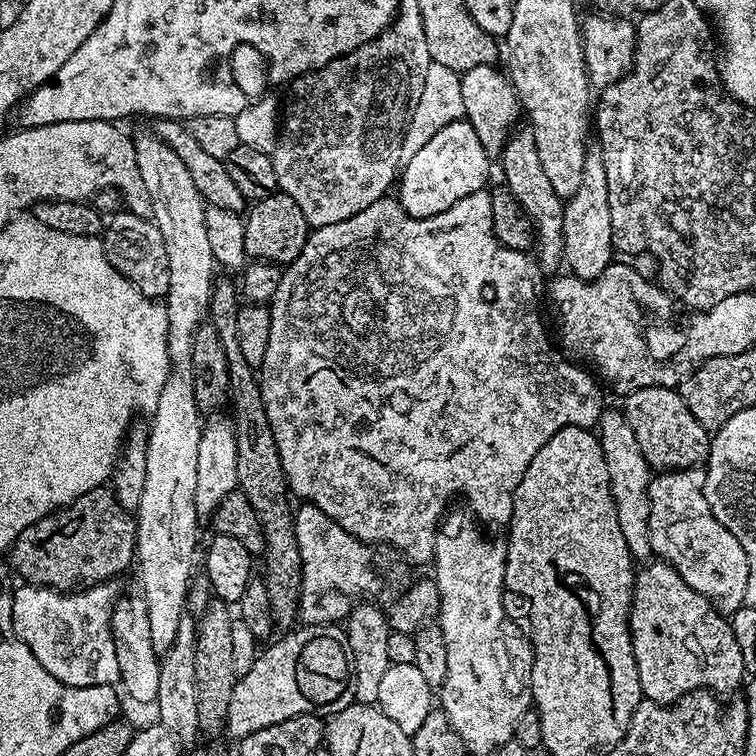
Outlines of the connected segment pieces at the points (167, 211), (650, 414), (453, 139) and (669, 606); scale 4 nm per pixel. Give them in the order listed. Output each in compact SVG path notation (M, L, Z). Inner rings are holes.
M151 131L144 132L139 137L138 135L135 137L134 143L136 145L136 157L138 158L138 170L142 174L142 181L146 184L147 193L150 194L150 198L152 199L152 219L155 220L156 225L158 226L158 230L162 230L162 238L166 242L166 258L170 258L170 286L168 287L168 295L166 297L166 307L168 309L168 357L171 358L172 362L172 372L175 374L169 375L168 378L168 384L164 388L164 393L160 395L160 398L158 400L158 406L156 407L154 415L151 417L152 420L152 432L151 428L150 431L147 433L146 436L146 445L147 448L145 450L145 462L146 462L146 476L145 476L145 486L142 489L142 500L141 500L141 506L137 511L134 513L134 519L136 521L136 554L134 557L134 564L135 567L138 569L140 567L140 588L139 591L142 593L142 597L144 600L148 603L149 608L149 618L150 618L150 631L151 631L151 641L153 643L153 649L155 652L159 654L163 654L170 650L171 646L174 644L174 640L176 637L178 637L178 626L182 618L186 614L186 609L189 607L188 605L188 590L192 587L192 582L194 579L194 573L192 573L192 563L195 562L195 560L198 560L198 554L196 558L196 523L198 523L198 517L196 514L196 507L194 506L194 485L198 482L198 444L202 442L202 411L198 407L198 405L195 402L195 394L194 394L194 386L192 385L192 364L191 364L191 346L194 342L195 338L195 332L200 328L201 324L205 323L206 317L209 315L208 311L208 303L211 302L211 294L212 294L212 287L214 283L214 275L212 276L212 271L217 271L218 265L215 260L214 254L211 253L210 250L210 243L209 239L207 238L207 230L206 230L206 214L205 209L206 205L204 203L204 199L200 197L198 194L198 186L194 186L194 178L190 178L190 170L186 170L185 164L182 163L182 158L178 158L178 154L174 154L174 150L170 150L170 146L166 146L166 142L162 142L160 139L158 139Z
M643 388L634 390L629 396L623 397L622 411L630 424L630 430L634 432L634 438L638 440L638 450L642 452L642 458L646 458L649 469L675 470L678 468L695 468L703 465L708 458L708 446L710 443L709 429L704 428L690 414L686 402L675 388Z
M468 119L455 120L450 126L442 126L430 142L415 149L407 157L406 165L398 178L398 199L400 204L414 218L430 218L442 214L454 206L454 202L462 202L475 192L485 191L488 180L488 152L482 148L478 134L474 134L474 126Z
M659 558L637 571L628 629L632 632L632 653L645 700L674 704L693 690L725 694L745 683L742 650L738 638L734 638L731 619L702 598L698 590L690 590L678 572Z

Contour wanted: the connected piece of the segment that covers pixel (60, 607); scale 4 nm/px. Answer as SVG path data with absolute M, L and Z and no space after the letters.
M24 582L13 591L14 630L18 638L30 646L30 654L34 654L58 682L71 688L121 683L111 630L112 609L118 599L116 586L109 582L84 592L56 592L53 588Z

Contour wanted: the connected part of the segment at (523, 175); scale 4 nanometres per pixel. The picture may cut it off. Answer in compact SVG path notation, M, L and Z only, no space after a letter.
M524 126L513 131L508 137L508 144L504 147L498 163L504 167L504 180L509 192L518 198L524 212L532 222L535 236L535 251L540 251L540 264L544 268L561 267L564 259L564 234L562 224L564 222L565 201L550 186L550 178L546 178L542 170L542 162L538 160L538 146L534 142L534 134L531 127Z

